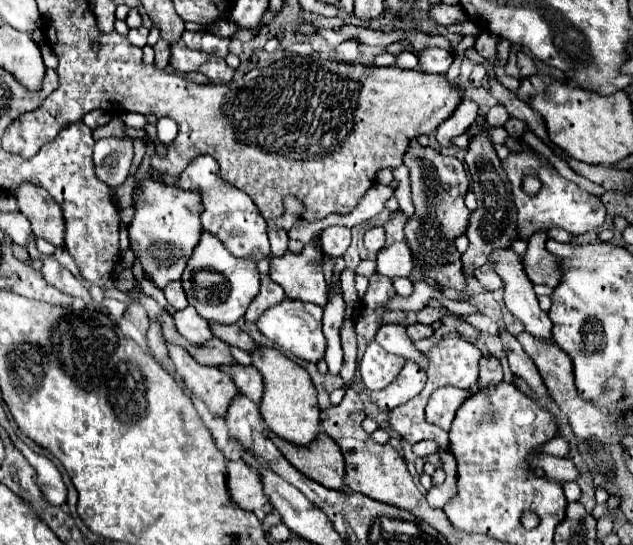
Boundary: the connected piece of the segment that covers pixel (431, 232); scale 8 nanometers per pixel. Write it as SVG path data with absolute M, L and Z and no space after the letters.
M412 140L404 156L404 164L410 168L412 180L412 202L416 206L414 216L408 220L404 232L408 246L414 254L414 264L422 272L424 280L430 280L438 288L456 288L464 292L466 280L462 272L460 252L454 240L466 232L470 210L464 204L468 192L468 174L464 164L456 156L442 156L432 148L422 148L418 140Z

